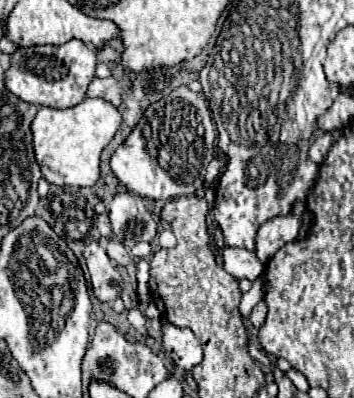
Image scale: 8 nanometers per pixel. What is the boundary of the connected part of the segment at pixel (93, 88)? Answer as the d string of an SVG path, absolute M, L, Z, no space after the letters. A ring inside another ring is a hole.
M109 76L109 78L95 78L91 84L89 84L89 90L87 90L87 96L89 98L105 98L109 100L111 104L119 106L123 102L123 94L125 94L125 88L123 84L115 78L115 76Z

